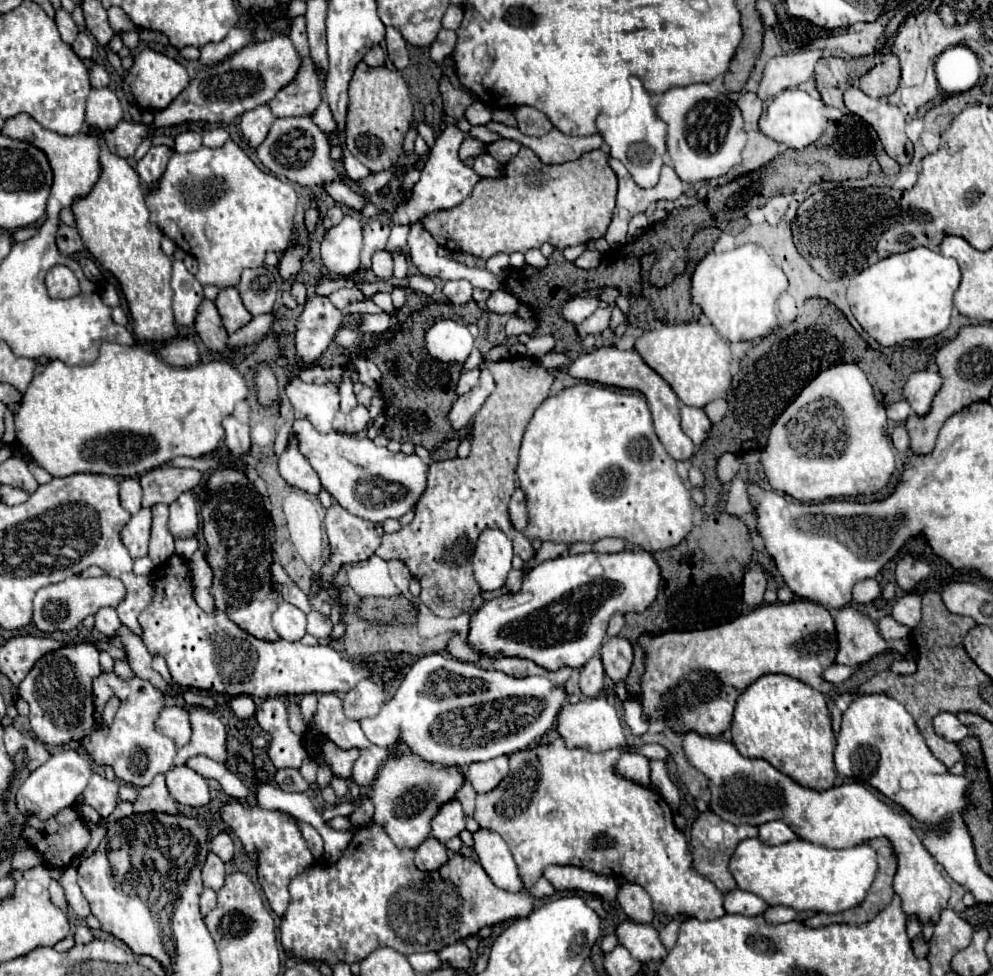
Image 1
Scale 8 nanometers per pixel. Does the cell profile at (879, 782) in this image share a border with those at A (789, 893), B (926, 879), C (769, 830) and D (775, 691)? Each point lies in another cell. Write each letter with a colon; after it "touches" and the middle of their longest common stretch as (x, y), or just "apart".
A: apart
B: touches (861, 782)
C: apart
D: touches (833, 758)

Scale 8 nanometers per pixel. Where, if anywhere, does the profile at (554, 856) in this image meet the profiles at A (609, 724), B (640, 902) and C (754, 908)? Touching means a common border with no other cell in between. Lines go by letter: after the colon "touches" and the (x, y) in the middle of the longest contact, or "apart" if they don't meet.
A: touches (586, 749)
B: touches (646, 892)
C: touches (722, 903)

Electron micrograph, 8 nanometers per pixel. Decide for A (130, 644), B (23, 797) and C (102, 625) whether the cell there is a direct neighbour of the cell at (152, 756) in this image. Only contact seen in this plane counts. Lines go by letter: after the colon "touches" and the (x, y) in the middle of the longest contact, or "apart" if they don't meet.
A: touches (152, 685)
B: touches (88, 753)
C: apart

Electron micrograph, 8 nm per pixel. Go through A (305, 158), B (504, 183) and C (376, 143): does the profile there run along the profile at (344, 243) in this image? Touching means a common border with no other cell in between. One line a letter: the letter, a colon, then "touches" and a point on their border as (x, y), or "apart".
A: apart
B: apart
C: apart

